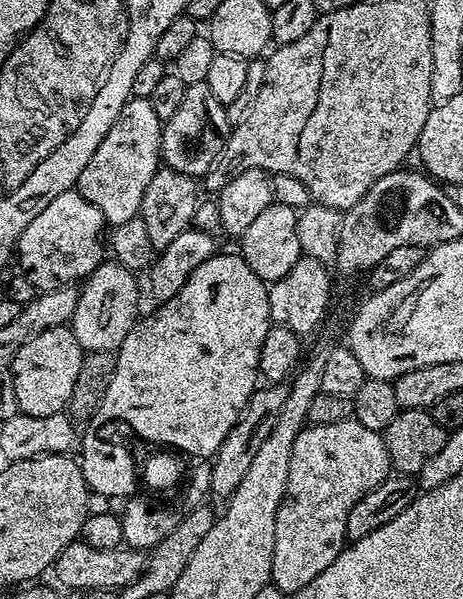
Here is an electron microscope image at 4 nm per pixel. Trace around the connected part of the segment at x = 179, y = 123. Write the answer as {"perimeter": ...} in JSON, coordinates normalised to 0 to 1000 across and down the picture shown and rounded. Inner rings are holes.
{"perimeter":[[[421,139],[400,145],[393,175],[384,175],[376,195],[356,199],[350,205],[346,264],[352,277],[417,295],[447,292],[475,265],[495,217],[490,177],[471,169],[471,162],[462,162],[454,142]]]}

